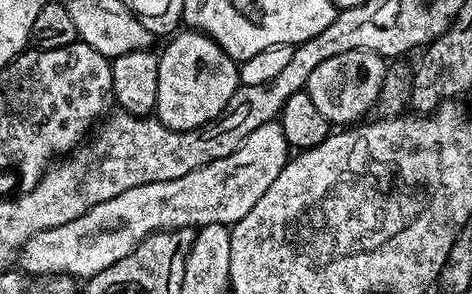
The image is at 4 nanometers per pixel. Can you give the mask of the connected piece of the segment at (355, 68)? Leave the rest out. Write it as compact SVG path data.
M374 50L345 51L323 60L314 68L306 91L310 95L310 100L314 102L314 107L318 107L318 111L326 115L329 123L336 127L348 127L367 118L364 116L375 106L387 70L385 58Z

